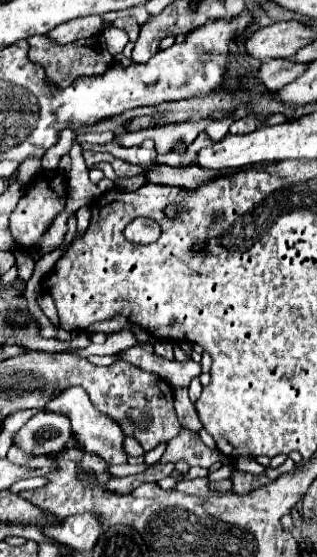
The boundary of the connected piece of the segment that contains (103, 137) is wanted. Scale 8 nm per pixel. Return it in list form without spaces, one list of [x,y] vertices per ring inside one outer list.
[[[86,132],[76,137],[76,141],[80,145],[86,142],[90,144],[103,145],[112,141],[113,139],[114,139],[114,134],[112,132],[103,132],[103,133]]]

